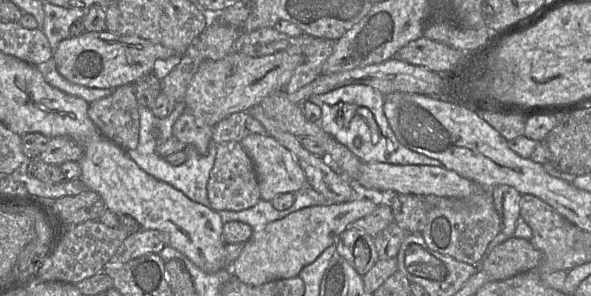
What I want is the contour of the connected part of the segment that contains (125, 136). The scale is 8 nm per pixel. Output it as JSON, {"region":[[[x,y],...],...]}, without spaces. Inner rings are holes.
{"region":[[[133,84],[116,87],[111,95],[89,104],[88,115],[102,135],[125,151],[134,150],[139,141],[139,103]]]}

